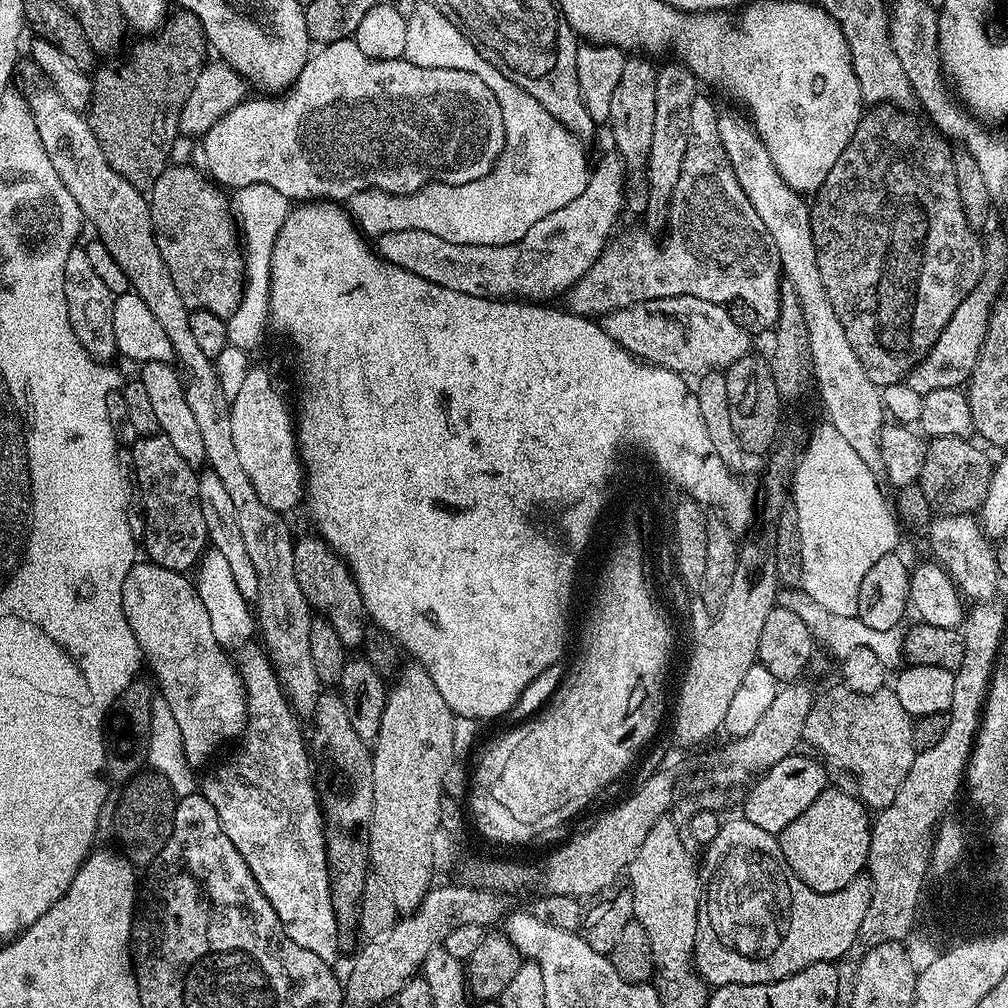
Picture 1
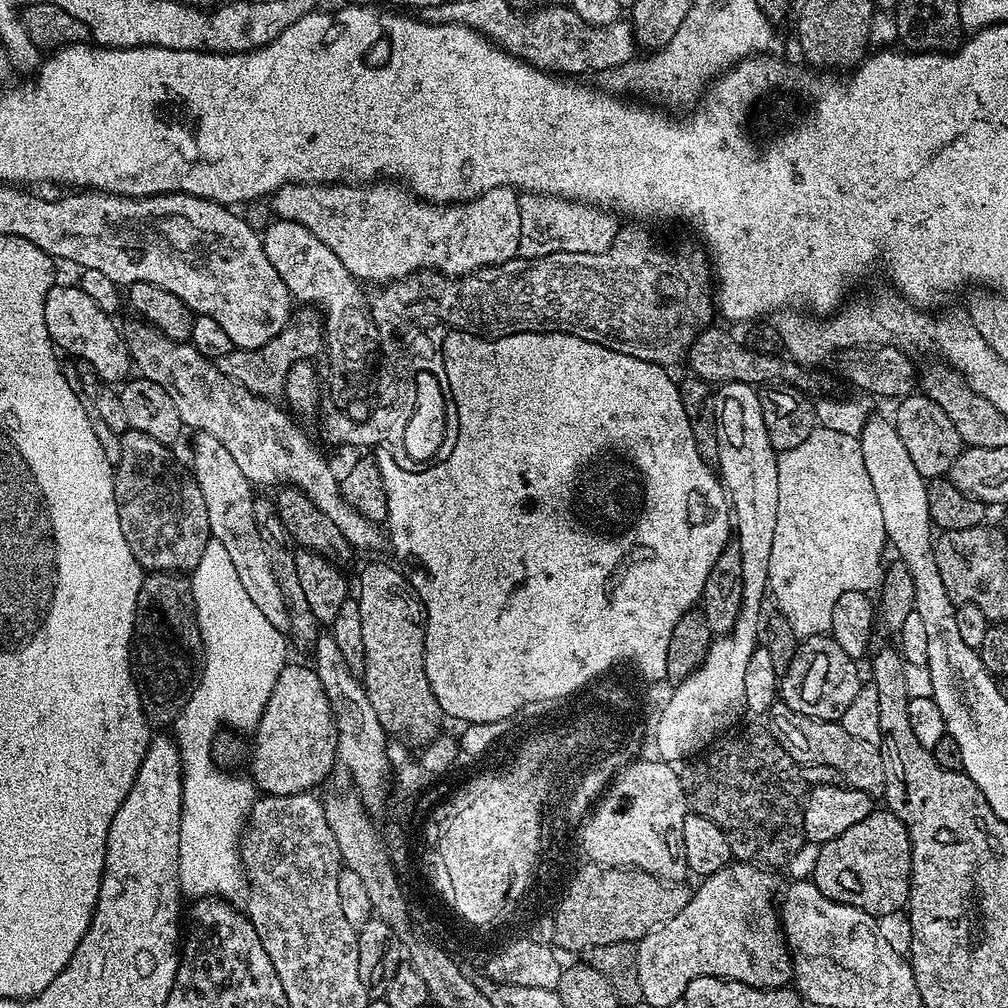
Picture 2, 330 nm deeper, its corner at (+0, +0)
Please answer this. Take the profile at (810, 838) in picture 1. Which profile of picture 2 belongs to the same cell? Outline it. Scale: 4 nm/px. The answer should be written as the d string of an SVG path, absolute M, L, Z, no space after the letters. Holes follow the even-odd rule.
M873 810L862 822L838 834L838 838L819 845L817 852L820 853L812 864L810 879L826 898L861 908L877 918L892 916L907 905L912 847L906 826L893 812Z

